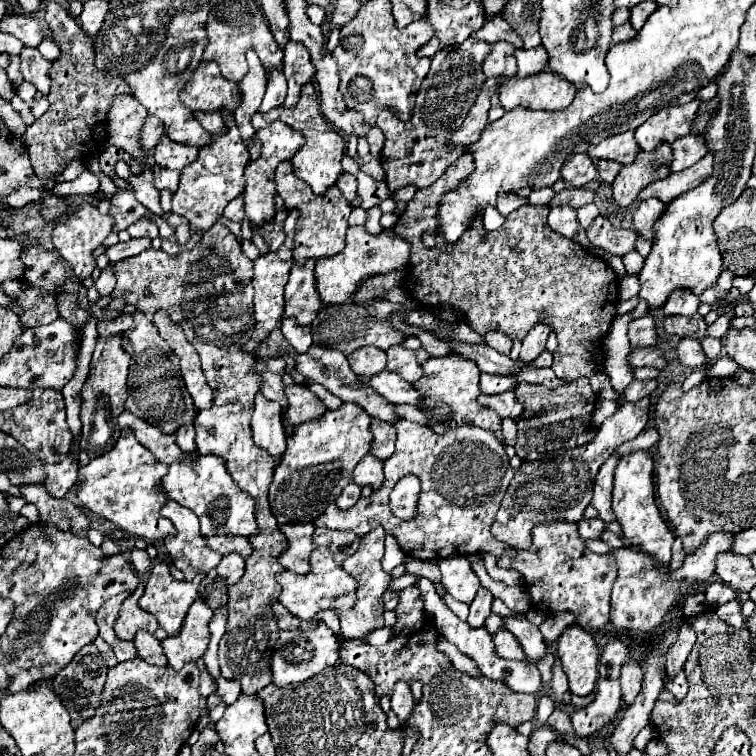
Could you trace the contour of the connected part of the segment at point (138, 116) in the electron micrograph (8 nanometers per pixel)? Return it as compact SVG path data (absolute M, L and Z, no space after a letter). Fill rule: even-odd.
M126 94L126 102L116 102L114 98L112 108L108 110L108 124L106 124L108 140L106 142L130 152L136 160L144 160L146 152L138 144L136 132L140 130L140 124L144 122L146 116L148 112L136 100L136 96Z

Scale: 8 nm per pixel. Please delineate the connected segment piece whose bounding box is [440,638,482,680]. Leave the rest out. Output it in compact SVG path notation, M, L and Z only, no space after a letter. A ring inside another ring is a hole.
M446 638L440 640L440 650L442 650L444 654L448 654L448 658L450 658L450 662L454 664L456 670L466 672L466 674L470 674L472 678L480 680L482 672L480 672L480 668L476 668L476 664L472 664L472 658L470 658L470 656L464 656L464 654L462 654L454 644L450 644Z

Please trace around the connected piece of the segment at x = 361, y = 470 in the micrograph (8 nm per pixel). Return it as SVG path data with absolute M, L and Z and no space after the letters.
M368 454L352 472L352 482L358 486L372 486L374 490L382 486L384 474L382 474L382 460L376 460L376 456Z

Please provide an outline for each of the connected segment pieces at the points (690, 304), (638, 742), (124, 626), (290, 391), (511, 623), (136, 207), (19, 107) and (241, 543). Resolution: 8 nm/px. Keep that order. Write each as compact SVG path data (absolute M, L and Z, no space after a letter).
M676 290L676 292L672 292L672 296L668 296L668 300L664 304L664 314L666 316L668 314L692 316L692 314L696 314L698 304L700 304L700 300L694 292L690 294L688 290Z
M649 722L636 736L634 740L634 747L640 751L644 751L648 742L655 737L657 736L654 730L654 724Z
M143 581L140 582L136 591L130 594L120 606L120 614L114 622L114 632L120 640L132 640L138 630L154 632L158 628L156 618L150 612L140 610L140 606L138 606L138 600L144 592L144 585Z
M304 384L284 386L284 396L288 398L288 408L282 414L286 426L296 428L302 422L318 420L326 412L326 406Z
M504 616L504 628L516 636L528 658L542 658L546 654L546 644L538 626L530 624L526 616Z
M118 190L116 196L114 196L114 200L120 200L120 204L116 204L114 214L112 214L112 218L114 218L114 228L112 228L112 232L122 232L122 230L126 230L130 224L134 224L134 222L136 222L138 218L142 218L142 216L152 218L152 212L136 200L134 192Z
M18 95L14 96L10 103L12 107L20 114L27 126L30 126L35 122L31 108L20 97L18 97Z
M208 536L204 538L208 548L220 552L220 554L230 554L230 552L238 552L240 556L250 556L250 544L246 538L242 536Z

